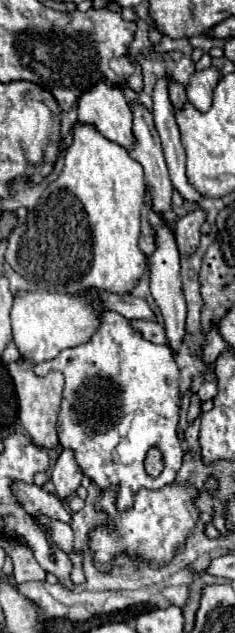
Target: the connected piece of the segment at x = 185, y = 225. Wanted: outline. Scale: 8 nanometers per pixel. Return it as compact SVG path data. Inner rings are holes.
M197 208L195 212L183 216L177 224L175 224L175 242L177 248L181 252L181 256L189 256L197 250L199 246L199 228L205 222L205 212L201 208Z

